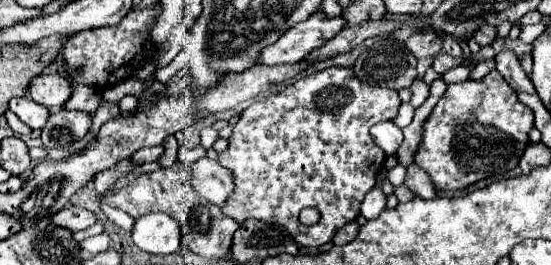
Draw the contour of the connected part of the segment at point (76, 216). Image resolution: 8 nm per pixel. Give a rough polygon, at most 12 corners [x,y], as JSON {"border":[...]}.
{"border":[[64,206],[52,216],[56,226],[72,232],[98,222],[96,214],[74,206]]}

